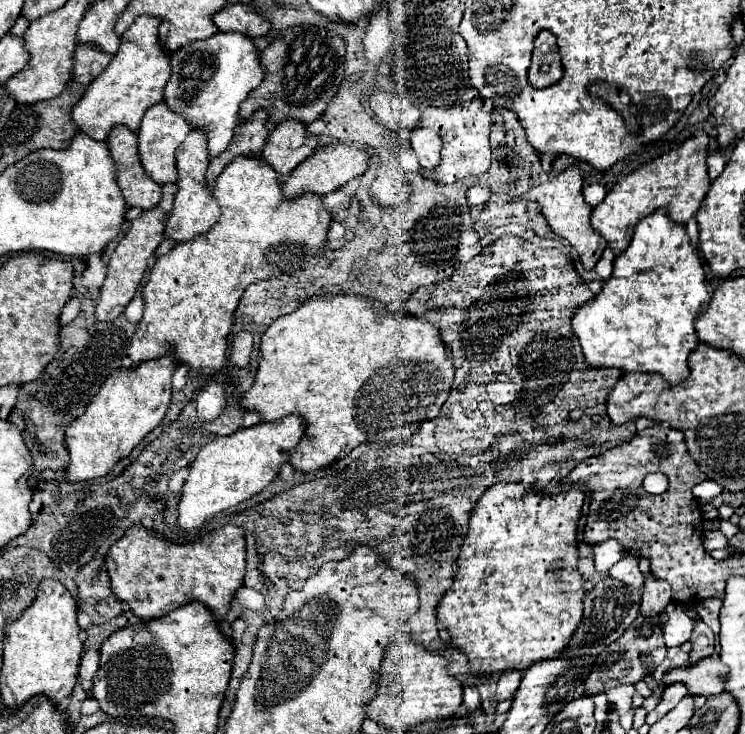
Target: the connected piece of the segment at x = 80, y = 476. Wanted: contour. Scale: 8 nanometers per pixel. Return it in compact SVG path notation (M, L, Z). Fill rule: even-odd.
M174 355L144 361L136 367L120 367L104 381L104 387L92 397L82 417L72 421L66 431L66 445L70 451L70 465L66 469L68 481L86 481L106 475L164 419L172 397L172 375L178 363Z

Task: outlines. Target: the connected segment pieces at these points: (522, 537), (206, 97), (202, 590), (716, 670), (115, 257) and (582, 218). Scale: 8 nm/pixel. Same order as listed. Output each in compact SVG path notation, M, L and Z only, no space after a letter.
M496 483L484 491L484 495L476 501L476 507L472 509L470 515L470 525L468 525L468 535L460 547L460 557L458 557L458 571L454 575L454 581L450 589L442 595L438 603L438 619L448 625L448 633L452 635L450 643L456 649L462 649L468 655L468 665L472 673L490 673L492 677L502 675L508 667L514 667L518 671L526 671L532 663L540 659L552 659L564 653L568 639L572 637L574 629L578 627L582 619L582 597L584 597L584 587L582 587L582 577L578 573L578 521L580 521L580 511L584 505L584 491L578 487L572 487L568 491L562 491L558 495L542 495L536 487L524 487L522 483Z
M216 33L210 39L188 43L172 53L172 77L164 89L164 101L172 111L184 115L194 129L206 131L208 153L216 157L234 137L240 121L240 103L262 83L264 75L266 69L250 37L242 33Z
M132 525L126 535L110 547L106 569L114 595L126 601L144 621L164 617L188 601L202 601L212 609L214 617L224 617L246 573L244 531L236 525L224 525L206 533L200 541L178 545L162 539L162 535L144 525Z
M706 657L696 665L688 667L672 667L662 681L660 691L664 687L682 683L688 687L690 695L720 695L724 691L724 675L728 673L728 667L720 663L718 657Z
M166 183L162 187L162 201L154 209L144 211L142 217L138 217L136 221L132 221L130 231L118 243L118 247L112 253L110 263L108 263L106 281L104 281L102 289L100 289L100 301L96 305L96 319L100 319L100 321L112 321L112 319L116 319L126 309L126 305L132 301L132 297L138 293L138 289L142 285L142 279L146 275L146 269L148 269L148 259L152 257L152 253L156 251L156 247L162 243L164 223L168 221L168 215L172 211L172 199L174 199L174 195L176 195L176 183Z
M570 165L568 169L564 169L560 175L556 175L554 179L530 189L530 193L526 195L528 199L536 201L540 207L542 207L542 215L546 217L546 221L550 223L552 231L564 239L570 241L570 245L578 251L580 255L580 261L584 265L584 269L594 269L594 265L598 263L598 259L602 257L602 251L606 249L606 239L600 237L592 225L590 225L590 213L592 213L592 207L584 201L584 195L582 195L582 185L584 185L584 179L582 179L582 171L578 165Z

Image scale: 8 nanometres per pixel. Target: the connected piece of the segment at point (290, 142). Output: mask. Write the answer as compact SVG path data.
M288 119L288 123L278 123L268 135L266 147L262 151L262 161L274 167L276 173L288 175L304 159L308 159L318 147L318 137L306 133L304 123Z

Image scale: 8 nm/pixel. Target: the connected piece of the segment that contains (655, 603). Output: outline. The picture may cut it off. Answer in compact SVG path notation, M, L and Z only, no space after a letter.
M648 575L642 587L642 605L640 605L640 613L642 615L658 615L666 609L666 605L672 601L672 589L668 587L668 583L664 583L662 579L656 579L654 575Z

